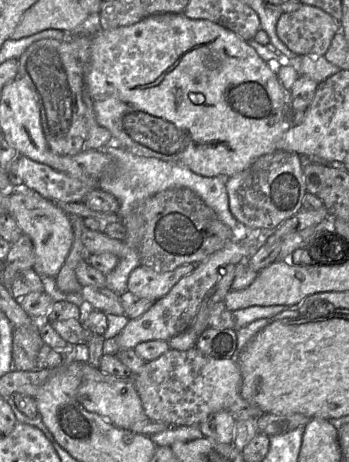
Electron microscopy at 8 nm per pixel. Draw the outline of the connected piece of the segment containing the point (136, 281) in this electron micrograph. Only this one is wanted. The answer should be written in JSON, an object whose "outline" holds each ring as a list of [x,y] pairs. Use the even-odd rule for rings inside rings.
{"outline":[[[184,264],[174,270],[158,273],[154,270],[138,266],[128,278],[127,291],[140,298],[157,301],[165,296],[171,288],[183,277],[195,269],[195,264]]]}

